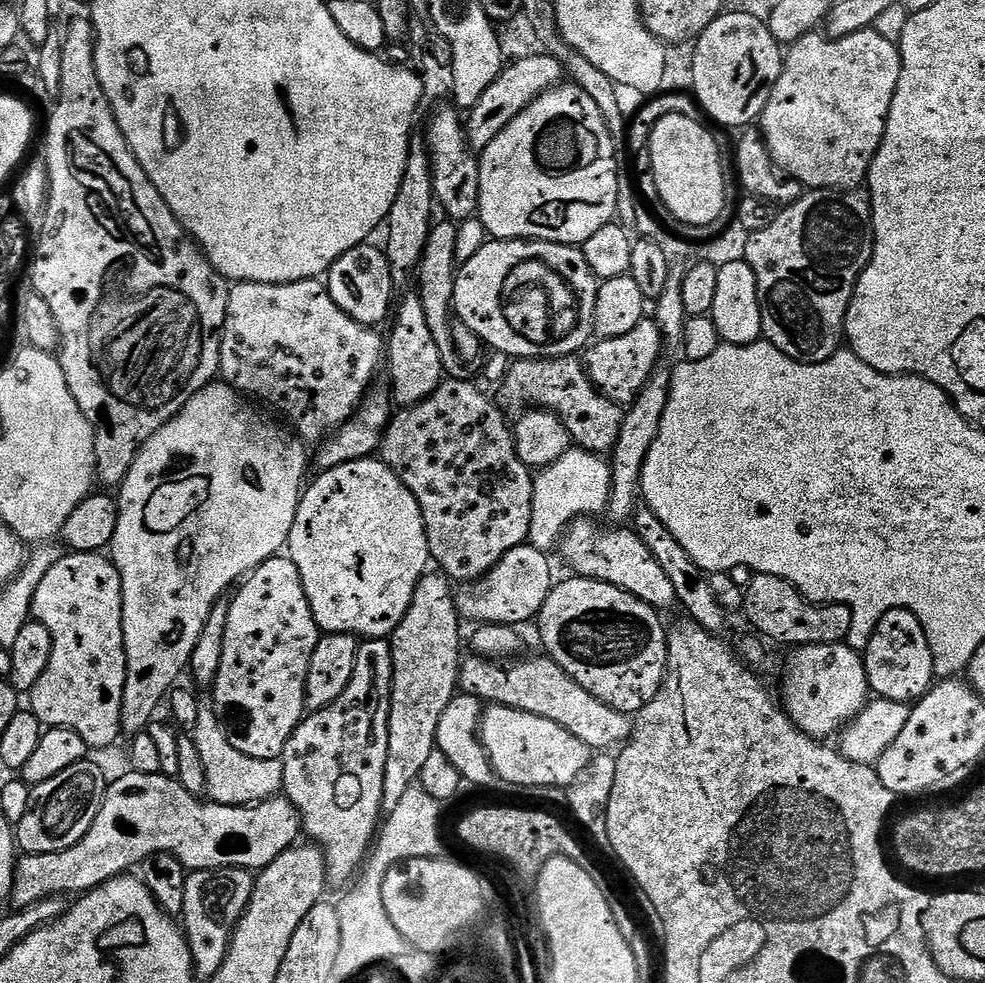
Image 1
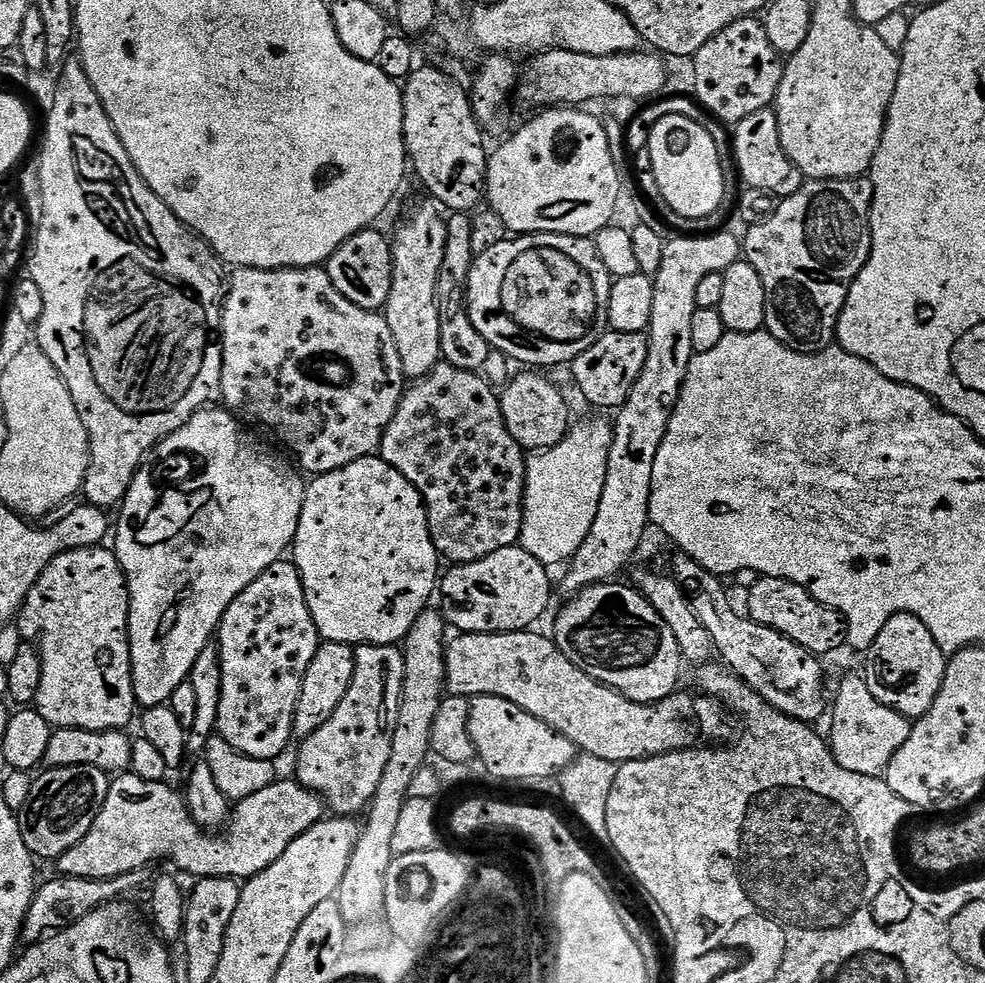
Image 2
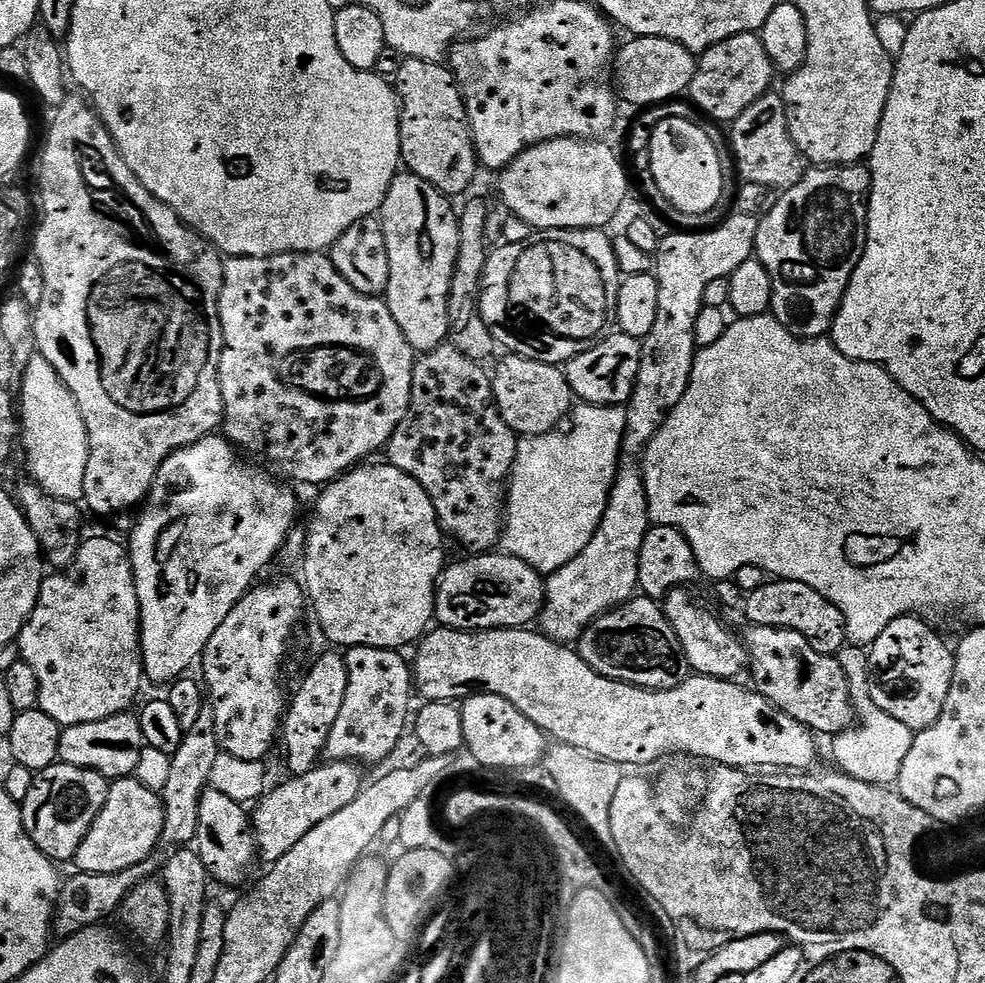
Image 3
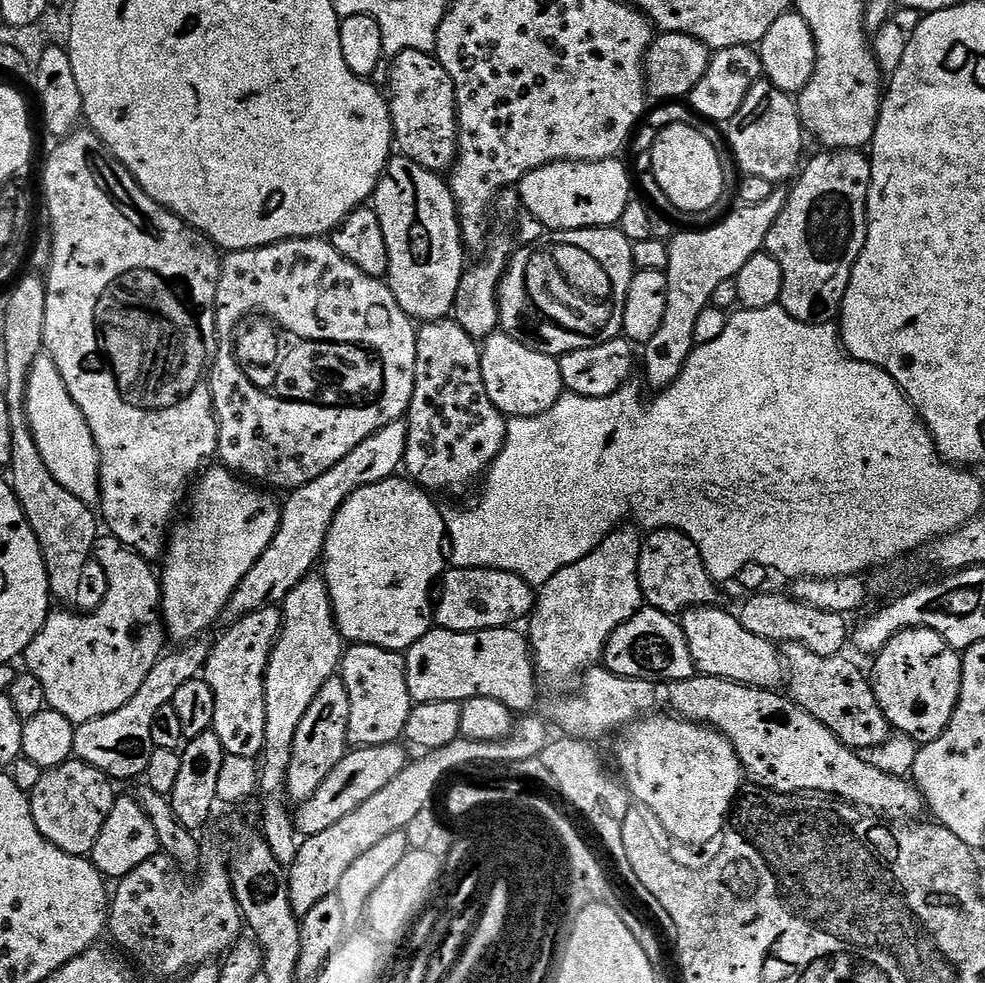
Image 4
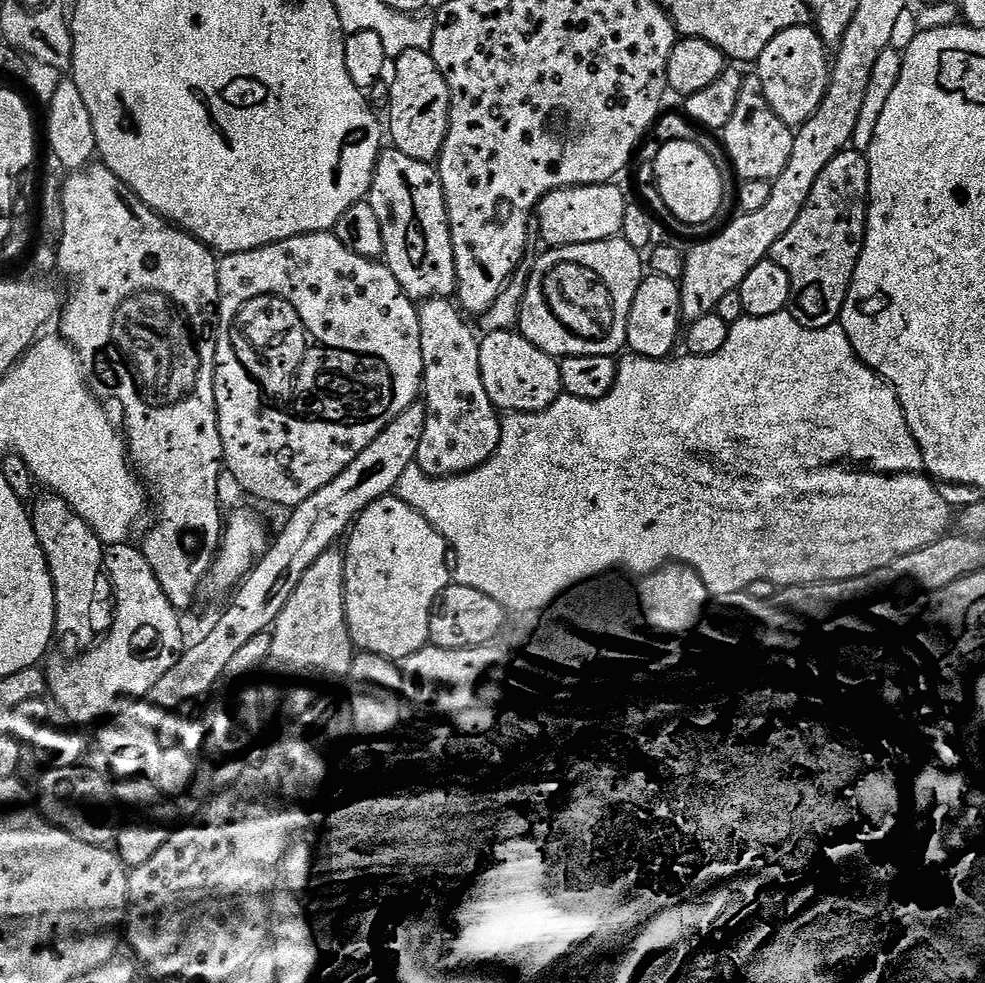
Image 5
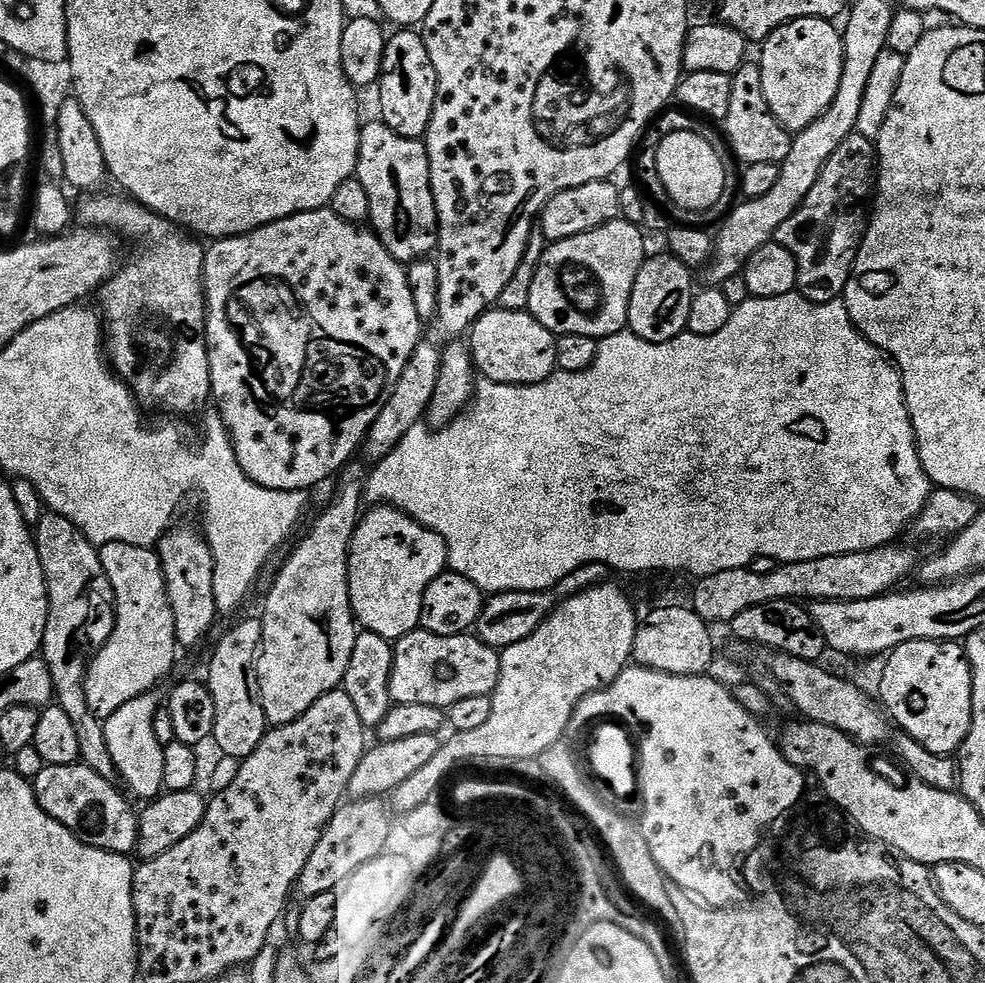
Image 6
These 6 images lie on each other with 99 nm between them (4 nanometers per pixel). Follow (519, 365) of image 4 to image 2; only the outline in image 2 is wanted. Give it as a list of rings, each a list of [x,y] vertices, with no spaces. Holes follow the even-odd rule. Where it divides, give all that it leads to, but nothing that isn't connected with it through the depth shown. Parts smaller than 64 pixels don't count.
[[[524,370],[521,376],[516,376],[504,392],[499,393],[502,418],[506,422],[506,430],[518,442],[520,447],[532,454],[545,452],[547,448],[558,446],[570,427],[568,420],[568,400],[560,393],[556,384],[547,380],[547,375],[536,370]]]

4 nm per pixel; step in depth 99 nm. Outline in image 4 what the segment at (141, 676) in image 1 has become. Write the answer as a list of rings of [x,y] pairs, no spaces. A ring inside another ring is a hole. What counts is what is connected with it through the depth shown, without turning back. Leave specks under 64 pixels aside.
[[[223,466],[215,467],[209,467],[195,481],[194,491],[190,496],[192,517],[185,524],[180,524],[177,528],[175,525],[171,529],[170,539],[162,556],[164,573],[161,571],[158,576],[160,611],[167,635],[171,639],[173,636],[180,640],[179,642],[195,641],[215,620],[219,621],[223,617],[225,606],[230,602],[234,590],[238,590],[238,582],[242,582],[242,578],[250,574],[254,562],[262,558],[266,546],[270,546],[274,534],[280,529],[281,505],[278,500],[276,504],[274,497],[259,492],[264,490],[245,482],[237,473],[229,472]]]

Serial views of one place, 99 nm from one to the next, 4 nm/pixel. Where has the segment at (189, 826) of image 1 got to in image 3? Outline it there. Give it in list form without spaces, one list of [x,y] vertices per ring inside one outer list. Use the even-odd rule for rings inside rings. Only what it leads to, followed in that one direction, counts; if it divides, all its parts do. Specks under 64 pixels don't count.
[[[350,760],[324,762],[306,774],[288,778],[285,784],[278,785],[276,789],[273,787],[265,791],[255,805],[256,812],[254,808],[250,816],[256,829],[259,859],[265,860],[268,866],[275,864],[290,849],[298,846],[298,842],[302,842],[302,838],[306,838],[306,834],[318,826],[318,822],[326,822],[326,818],[350,806],[366,783],[366,777],[360,771],[361,765]],[[134,778],[117,780],[109,787],[106,806],[98,814],[94,826],[90,826],[90,834],[86,834],[82,846],[78,846],[75,867],[90,874],[118,874],[118,870],[126,870],[149,856],[156,849],[163,829],[161,793],[146,790],[146,786]]]

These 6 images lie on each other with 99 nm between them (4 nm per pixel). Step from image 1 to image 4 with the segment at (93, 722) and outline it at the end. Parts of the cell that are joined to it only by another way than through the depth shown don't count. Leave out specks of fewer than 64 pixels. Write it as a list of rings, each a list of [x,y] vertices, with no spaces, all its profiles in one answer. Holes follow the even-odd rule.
[[[111,534],[101,535],[97,539],[94,560],[100,563],[104,580],[108,583],[104,601],[89,616],[49,611],[42,630],[38,630],[34,642],[30,642],[22,657],[23,667],[34,673],[38,682],[42,682],[42,690],[46,690],[47,707],[62,714],[62,718],[66,718],[73,726],[114,714],[114,710],[122,710],[122,706],[126,706],[126,702],[130,702],[130,698],[142,690],[142,682],[146,682],[150,670],[154,670],[165,651],[166,629],[160,611],[160,581],[157,573],[152,573],[153,565]]]

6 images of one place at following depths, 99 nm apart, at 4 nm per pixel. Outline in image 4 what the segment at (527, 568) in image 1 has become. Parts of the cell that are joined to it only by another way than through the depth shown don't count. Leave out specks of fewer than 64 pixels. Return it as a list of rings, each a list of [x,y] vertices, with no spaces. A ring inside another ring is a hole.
[[[449,567],[443,573],[438,596],[439,592],[440,601],[437,599],[434,604],[434,620],[439,627],[451,632],[507,628],[515,625],[515,620],[523,616],[525,619],[534,607],[533,585],[506,570]]]

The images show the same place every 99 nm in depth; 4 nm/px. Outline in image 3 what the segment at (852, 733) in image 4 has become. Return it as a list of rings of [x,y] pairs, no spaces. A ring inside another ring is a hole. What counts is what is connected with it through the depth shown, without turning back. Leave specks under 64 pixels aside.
[[[749,627],[747,634],[744,634],[745,648],[748,651],[750,676],[754,678],[753,685],[763,697],[772,705],[778,706],[778,710],[784,711],[795,722],[800,722],[809,731],[833,738],[840,732],[852,727],[856,720],[855,708],[851,702],[850,682],[846,673],[839,665],[836,656],[818,654],[798,630],[786,630],[782,627]]]

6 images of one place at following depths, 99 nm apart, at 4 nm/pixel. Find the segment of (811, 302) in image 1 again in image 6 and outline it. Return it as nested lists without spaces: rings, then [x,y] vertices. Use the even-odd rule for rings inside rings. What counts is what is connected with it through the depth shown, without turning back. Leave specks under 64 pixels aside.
[[[859,134],[846,138],[846,142],[842,142],[842,146],[834,150],[834,155],[830,157],[830,162],[826,162],[822,174],[818,174],[818,182],[814,182],[814,190],[806,194],[806,202],[802,202],[800,209],[788,221],[778,226],[774,237],[775,243],[786,246],[786,250],[794,254],[798,266],[796,286],[800,295],[805,296],[810,302],[828,304],[831,300],[839,300],[843,297],[846,282],[850,278],[860,249],[860,242],[864,238],[864,231],[868,228],[870,219],[868,203],[874,196],[877,171],[875,143]]]

